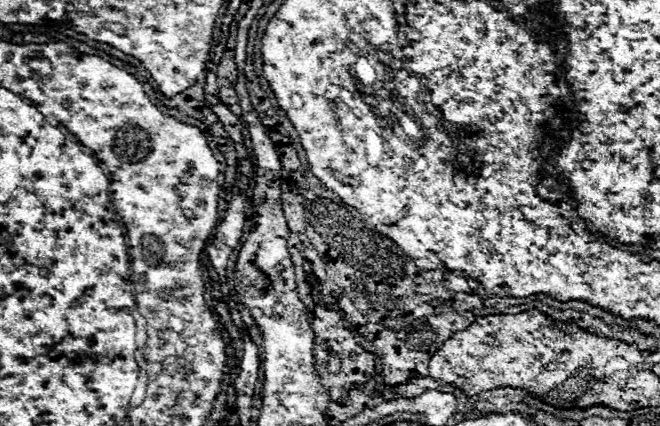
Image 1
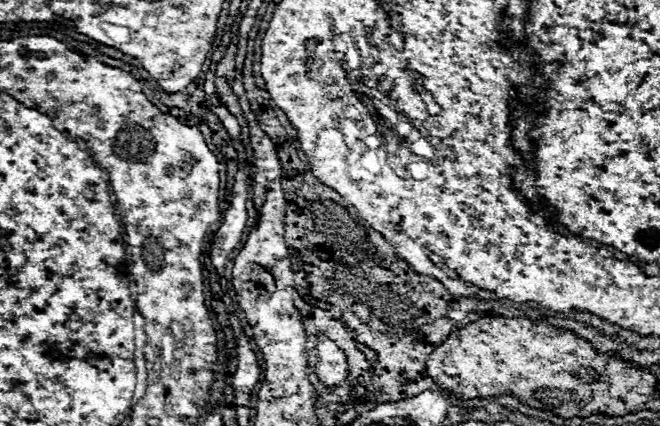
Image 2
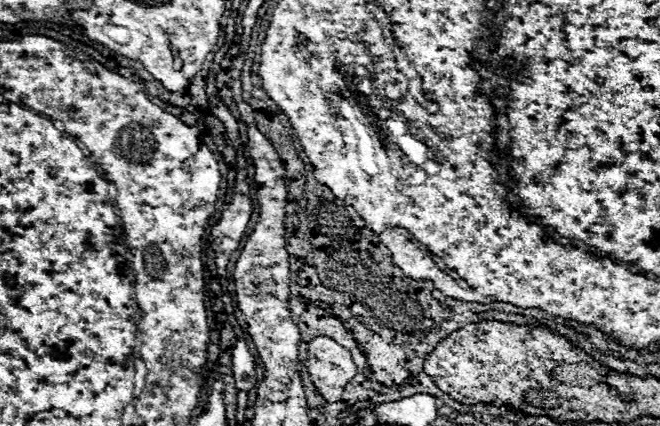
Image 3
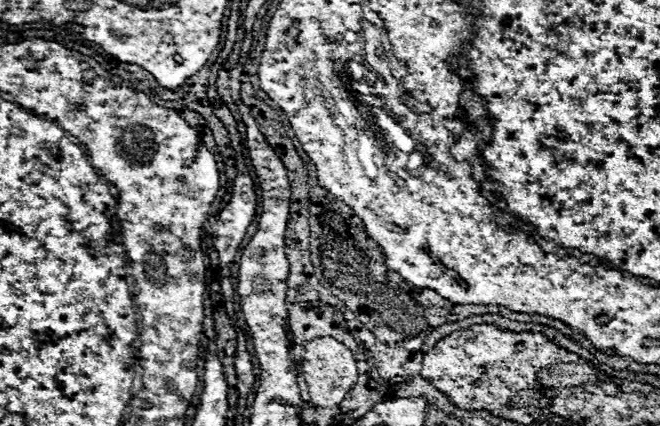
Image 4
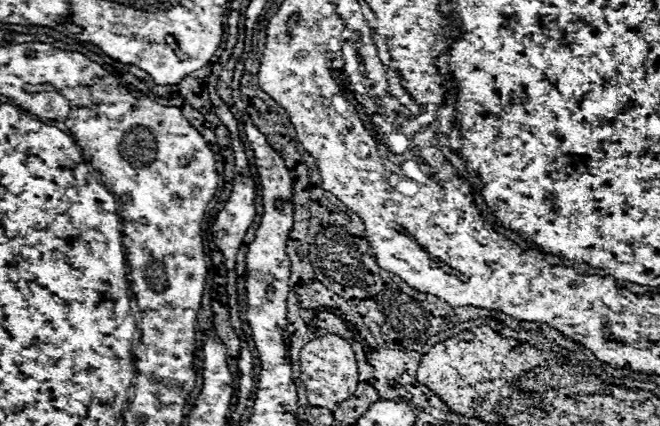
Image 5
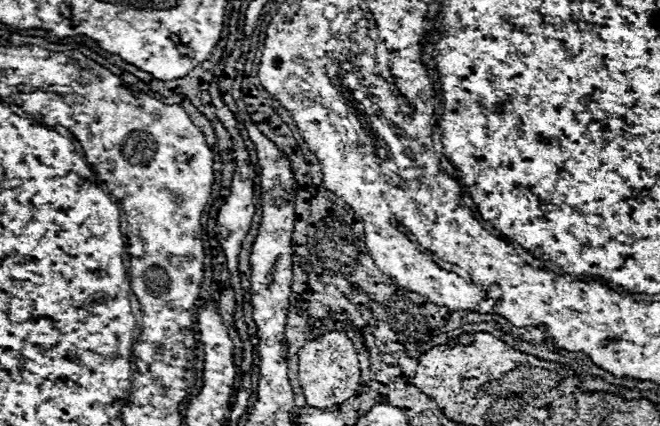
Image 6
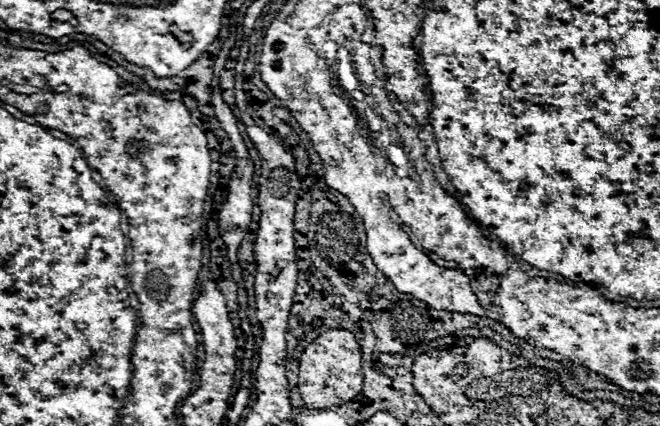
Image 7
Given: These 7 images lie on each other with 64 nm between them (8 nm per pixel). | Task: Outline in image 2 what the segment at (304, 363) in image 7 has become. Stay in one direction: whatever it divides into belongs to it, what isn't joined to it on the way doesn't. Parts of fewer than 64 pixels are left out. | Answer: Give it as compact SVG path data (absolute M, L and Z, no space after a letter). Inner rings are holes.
M318 336L316 354L318 354L318 362L314 366L314 374L318 376L318 380L326 388L340 386L346 380L348 370L350 370L344 350L340 350L336 342L332 342L330 338Z

